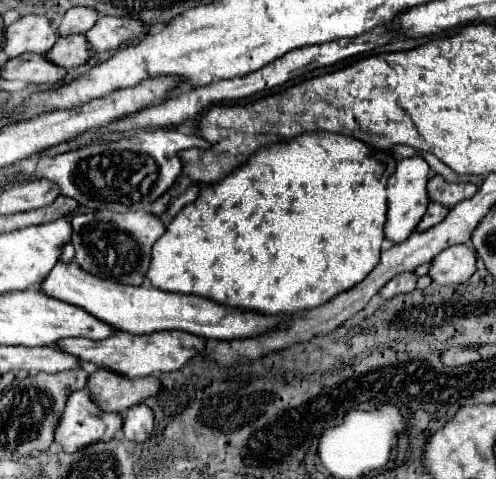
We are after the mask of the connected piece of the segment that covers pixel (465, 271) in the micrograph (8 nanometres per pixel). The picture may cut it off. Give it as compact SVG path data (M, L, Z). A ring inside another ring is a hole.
M458 243L454 247L446 247L432 259L430 277L440 285L458 285L470 279L476 271L476 255L474 249Z

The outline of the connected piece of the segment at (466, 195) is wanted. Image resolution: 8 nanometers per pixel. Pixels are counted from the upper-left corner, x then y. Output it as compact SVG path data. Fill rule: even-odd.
M434 175L428 181L428 195L432 201L438 201L446 207L454 207L456 203L470 199L478 191L476 183L448 183L442 175Z

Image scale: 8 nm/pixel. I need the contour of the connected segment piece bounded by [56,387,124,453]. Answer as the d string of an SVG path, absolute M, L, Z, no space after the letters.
M74 391L66 403L62 423L56 431L56 441L66 453L74 453L90 443L110 441L122 431L122 415L102 411L92 399L90 391Z

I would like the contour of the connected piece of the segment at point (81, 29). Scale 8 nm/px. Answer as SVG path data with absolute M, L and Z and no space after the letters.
M72 7L62 17L62 23L58 27L58 35L66 37L66 35L74 35L74 33L86 33L90 27L94 27L96 19L98 19L98 15L94 9Z

